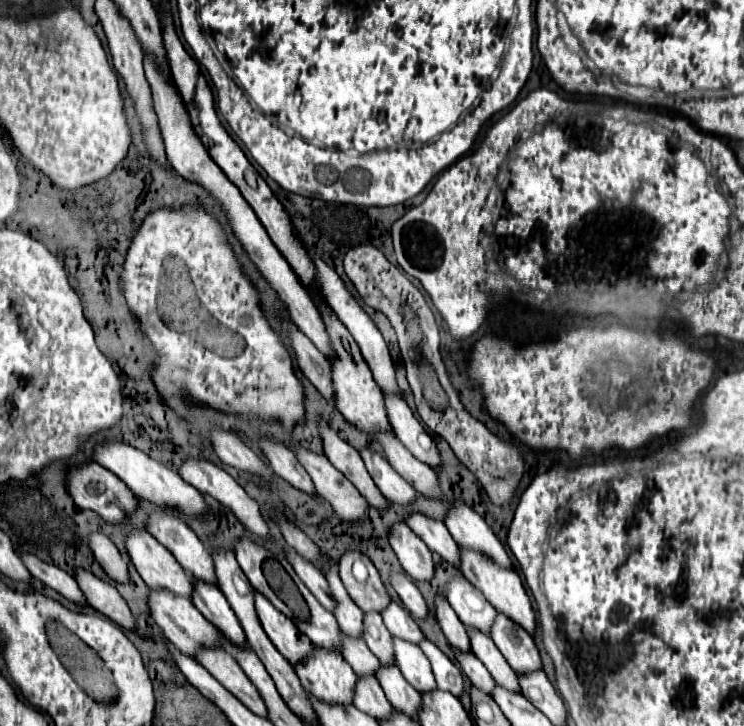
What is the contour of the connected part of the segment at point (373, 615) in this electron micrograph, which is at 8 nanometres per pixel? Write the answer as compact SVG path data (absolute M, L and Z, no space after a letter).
M369 611L363 615L363 639L371 653L381 663L393 661L393 647L391 647L391 633L383 625L383 619L377 611Z

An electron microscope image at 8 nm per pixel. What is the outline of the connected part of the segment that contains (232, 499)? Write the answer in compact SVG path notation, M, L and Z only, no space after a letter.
M189 457L189 459L185 459L183 465L179 467L179 475L181 475L181 479L183 479L185 483L193 485L193 487L199 489L201 493L209 493L209 495L215 497L221 505L229 507L229 509L245 523L245 527L247 527L251 533L255 533L255 535L259 535L259 537L263 537L263 539L269 539L269 529L267 529L267 525L265 525L265 519L261 517L261 511L259 511L257 501L249 499L247 493L239 487L239 483L235 483L235 479L233 479L229 473L225 473L221 467L217 467L215 463L205 461L205 459Z

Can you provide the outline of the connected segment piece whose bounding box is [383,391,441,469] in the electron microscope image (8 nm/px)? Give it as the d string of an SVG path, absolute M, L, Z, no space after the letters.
M383 391L383 399L385 399L385 409L387 409L387 419L389 419L395 435L399 435L399 439L403 439L403 445L419 461L437 469L441 459L439 459L437 447L435 447L435 441L423 429L423 425L415 419L415 415L411 413L405 399L401 395L385 393L385 391Z

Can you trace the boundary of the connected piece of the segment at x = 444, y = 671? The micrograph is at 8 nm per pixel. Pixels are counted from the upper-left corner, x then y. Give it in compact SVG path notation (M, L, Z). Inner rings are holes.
M427 637L423 641L419 641L419 647L433 667L437 687L441 691L449 691L455 697L459 697L463 693L463 677L461 677L461 671L457 669L457 665L451 663L451 659L445 653L441 653L441 649L437 649Z

